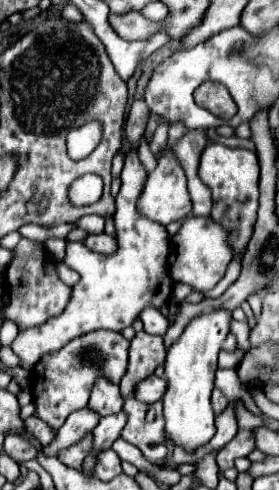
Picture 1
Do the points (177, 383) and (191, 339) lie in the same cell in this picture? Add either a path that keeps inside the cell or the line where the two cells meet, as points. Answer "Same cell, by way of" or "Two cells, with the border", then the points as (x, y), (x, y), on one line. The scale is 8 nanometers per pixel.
Same cell, by way of (185, 364)

